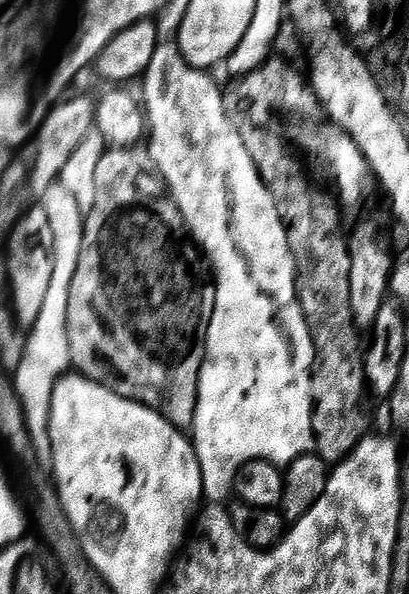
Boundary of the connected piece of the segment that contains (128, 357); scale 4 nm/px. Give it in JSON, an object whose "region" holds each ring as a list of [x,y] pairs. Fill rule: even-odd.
{"region":[[[111,147],[101,158],[100,166],[96,172],[102,172],[102,184],[110,184],[110,212],[114,212],[114,220],[110,220],[110,240],[106,240],[106,248],[94,248],[94,240],[90,240],[90,248],[82,248],[79,266],[76,268],[76,278],[72,282],[71,294],[68,299],[68,332],[74,332],[74,348],[82,348],[82,352],[90,352],[90,344],[98,348],[98,360],[106,363],[112,371],[118,375],[117,387],[125,395],[135,399],[139,404],[146,404],[154,409],[175,428],[190,430],[194,427],[194,415],[198,406],[198,383],[200,382],[200,370],[206,360],[206,339],[208,338],[208,326],[212,322],[212,314],[216,306],[217,283],[212,275],[212,268],[204,259],[191,231],[182,217],[182,211],[171,196],[166,187],[166,179],[160,174],[160,170],[154,165],[154,159],[149,151],[140,150],[141,147],[129,148]],[[86,324],[98,324],[90,336],[86,336]]]}

